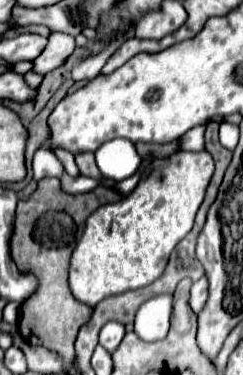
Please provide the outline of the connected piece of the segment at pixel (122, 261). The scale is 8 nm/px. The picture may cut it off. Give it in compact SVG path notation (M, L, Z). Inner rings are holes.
M207 150L177 152L163 160L153 160L143 172L135 190L115 204L97 208L71 256L69 286L73 296L95 306L107 296L143 288L155 282L169 260L171 250L193 228L195 214L205 198L215 164Z

